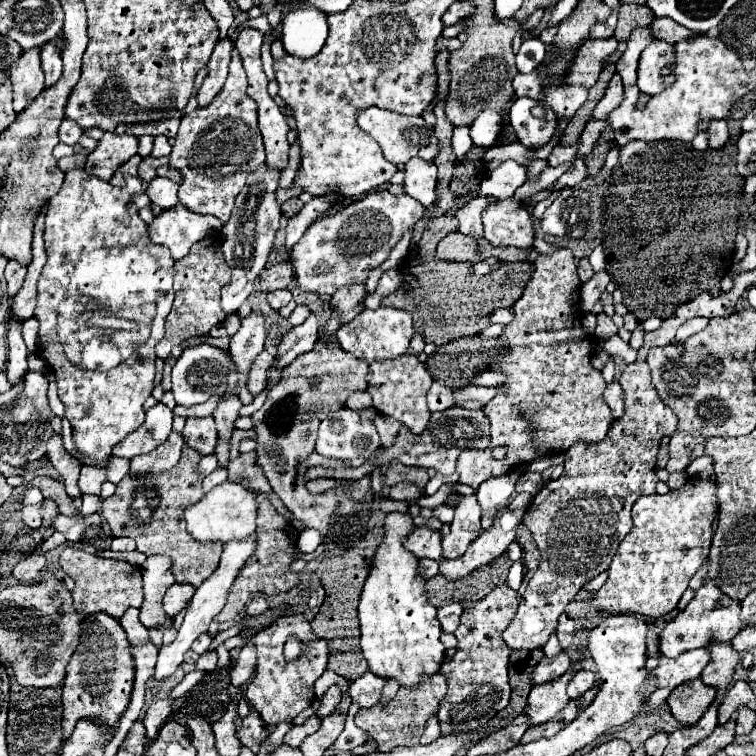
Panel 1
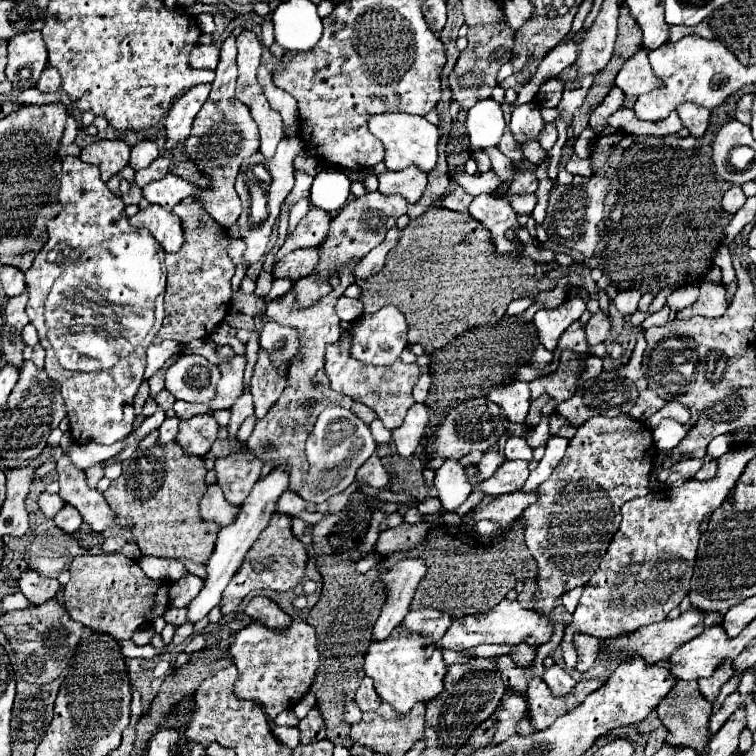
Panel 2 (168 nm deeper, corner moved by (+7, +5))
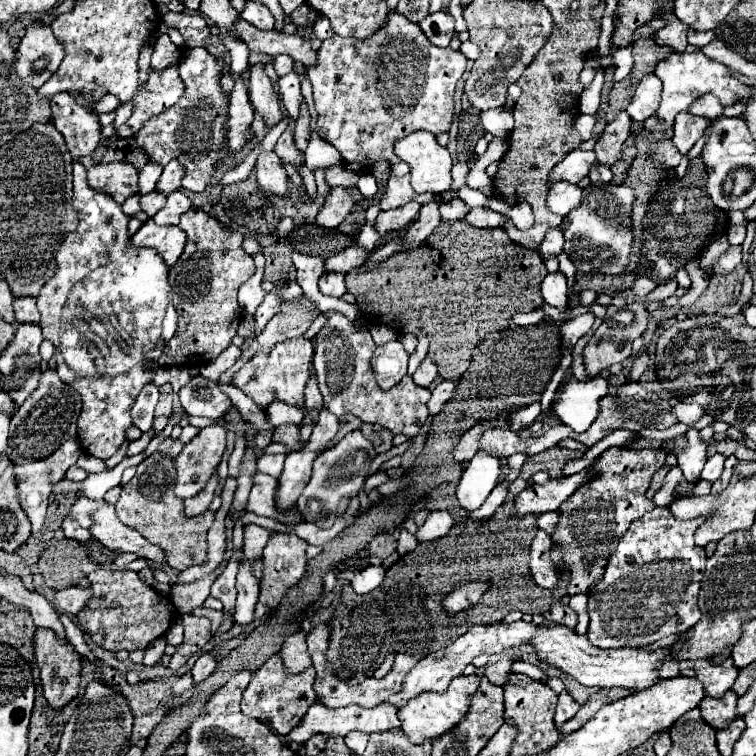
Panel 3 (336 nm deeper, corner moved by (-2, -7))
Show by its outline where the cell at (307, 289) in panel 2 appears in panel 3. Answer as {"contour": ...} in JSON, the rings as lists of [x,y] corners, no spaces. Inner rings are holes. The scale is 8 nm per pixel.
{"contour":[[[323,274],[319,278],[319,290],[325,296],[341,298],[345,294],[345,276],[343,274]]]}

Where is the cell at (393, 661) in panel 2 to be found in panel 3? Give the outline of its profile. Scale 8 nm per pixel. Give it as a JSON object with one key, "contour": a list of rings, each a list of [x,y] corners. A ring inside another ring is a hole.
{"contour":[[[475,674],[475,678],[457,676],[455,680],[449,682],[449,686],[443,694],[423,692],[421,696],[411,698],[405,706],[397,708],[397,714],[399,714],[399,720],[401,720],[401,730],[405,732],[405,736],[413,744],[421,744],[425,740],[433,740],[433,738],[445,734],[445,730],[453,728],[453,724],[457,724],[457,720],[461,720],[461,716],[467,712],[469,696],[473,696],[473,692],[479,688],[479,680],[481,678],[477,674]]]}

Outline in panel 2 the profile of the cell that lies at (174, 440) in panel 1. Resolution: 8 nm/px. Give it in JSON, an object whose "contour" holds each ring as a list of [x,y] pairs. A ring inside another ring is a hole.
{"contour":[[[166,418],[164,420],[164,424],[160,426],[160,442],[162,444],[168,444],[168,442],[172,442],[174,438],[176,438],[176,434],[178,434],[178,418]]]}

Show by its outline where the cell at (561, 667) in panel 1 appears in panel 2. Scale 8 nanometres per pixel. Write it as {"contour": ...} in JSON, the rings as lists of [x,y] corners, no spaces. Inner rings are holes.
{"contour":[[[554,664],[552,668],[546,668],[546,672],[544,672],[544,682],[548,684],[548,688],[550,688],[550,692],[554,694],[554,696],[566,696],[574,686],[576,686],[576,680],[566,672],[566,670],[562,670],[558,664]]]}

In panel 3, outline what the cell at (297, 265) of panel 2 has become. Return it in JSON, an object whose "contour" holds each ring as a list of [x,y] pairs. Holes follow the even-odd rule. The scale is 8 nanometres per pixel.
{"contour":[[[353,244],[353,246],[349,246],[349,248],[337,252],[335,256],[325,258],[325,260],[323,260],[323,270],[325,270],[325,272],[343,272],[343,274],[347,274],[351,268],[361,266],[367,256],[369,256],[369,254],[367,254],[363,248],[359,248],[359,246]]]}

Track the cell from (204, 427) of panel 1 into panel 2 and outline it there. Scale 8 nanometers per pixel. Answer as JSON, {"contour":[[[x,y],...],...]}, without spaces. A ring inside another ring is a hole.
{"contour":[[[198,414],[190,420],[180,422],[176,442],[190,456],[204,456],[216,440],[218,422],[210,414]]]}

